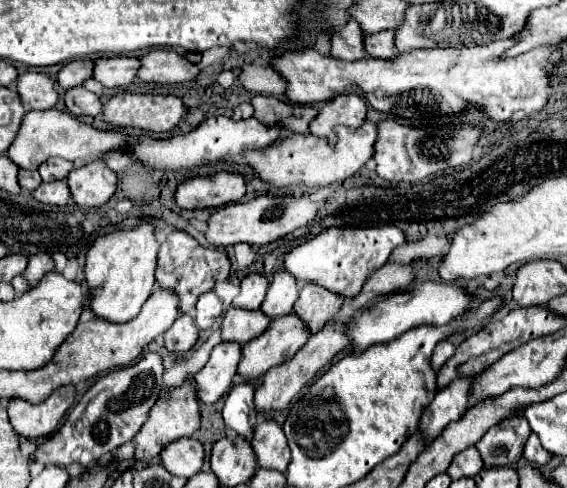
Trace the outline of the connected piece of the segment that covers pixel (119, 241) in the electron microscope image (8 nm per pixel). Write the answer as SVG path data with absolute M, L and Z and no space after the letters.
M140 223L130 231L120 229L98 237L86 253L86 283L92 289L90 309L98 317L114 323L124 323L136 317L156 285L154 271L158 249L160 243L154 235L152 223Z

